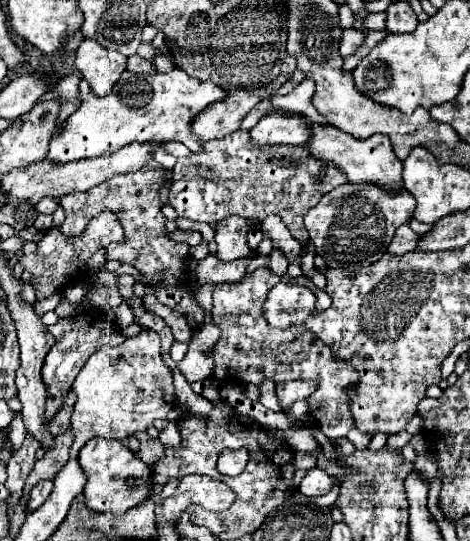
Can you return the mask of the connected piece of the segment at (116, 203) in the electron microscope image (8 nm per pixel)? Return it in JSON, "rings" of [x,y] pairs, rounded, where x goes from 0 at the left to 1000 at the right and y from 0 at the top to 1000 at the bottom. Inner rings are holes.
{"rings":[[[298,312],[289,320],[268,320],[251,323],[209,346],[196,346],[191,353],[179,357],[157,357],[157,360],[136,360],[128,368],[128,379],[140,390],[140,405],[132,412],[132,431],[136,434],[166,434],[166,412],[187,412],[200,397],[209,397],[221,386],[243,390],[260,416],[264,416],[264,434],[268,434],[268,486],[285,490],[302,508],[302,523],[311,527],[336,527],[353,523],[357,530],[383,527],[400,519],[400,505],[387,497],[387,479],[400,471],[400,453],[396,449],[370,449],[364,442],[353,442],[353,403],[345,397],[340,368],[336,368],[336,349],[345,346],[349,331],[362,323],[362,316],[336,316],[336,312]]]}

